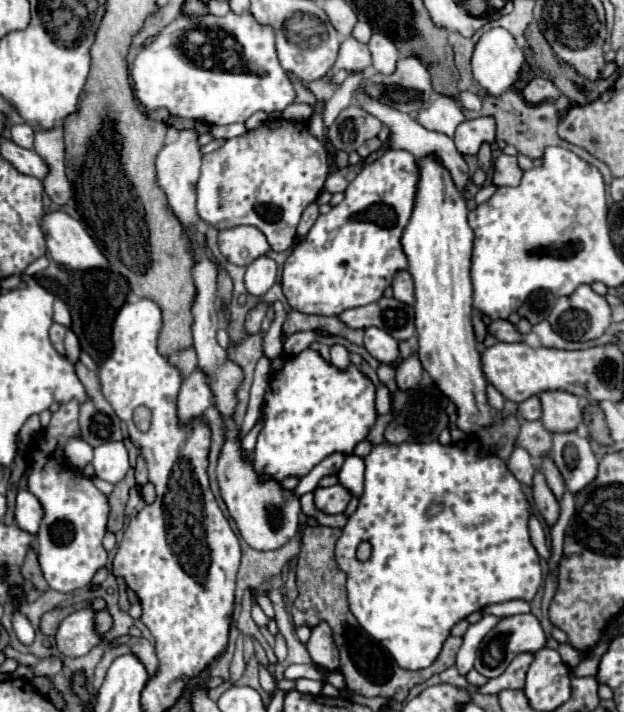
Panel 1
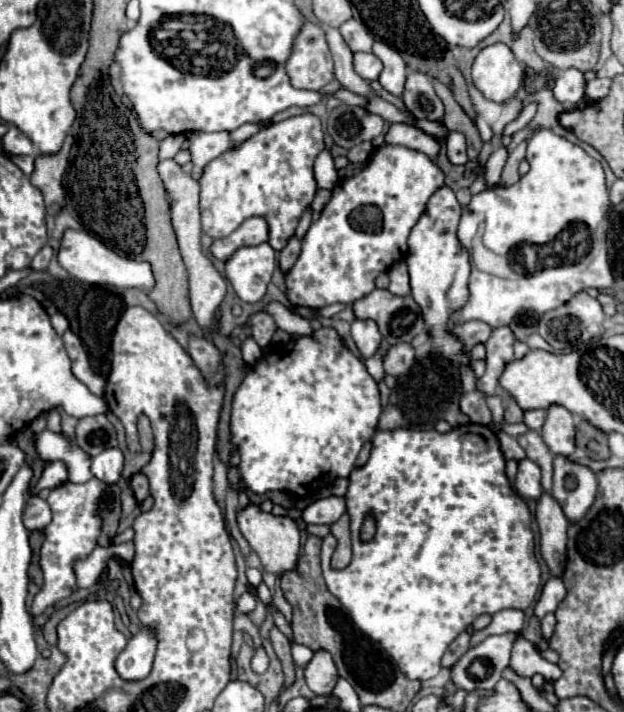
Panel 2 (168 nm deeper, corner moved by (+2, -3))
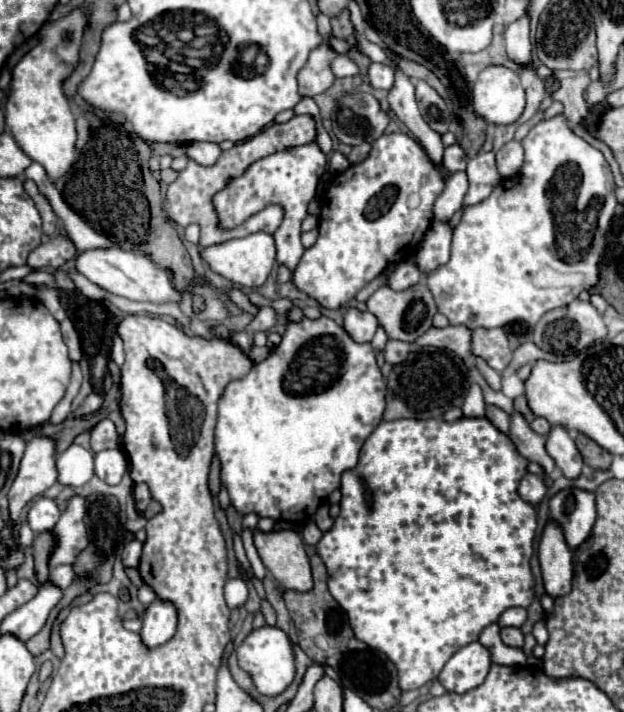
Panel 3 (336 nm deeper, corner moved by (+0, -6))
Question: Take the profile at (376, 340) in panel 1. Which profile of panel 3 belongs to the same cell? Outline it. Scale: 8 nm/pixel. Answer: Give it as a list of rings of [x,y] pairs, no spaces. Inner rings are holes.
[[[351,308],[345,314],[345,330],[355,342],[371,342],[379,324],[371,312],[359,312]]]

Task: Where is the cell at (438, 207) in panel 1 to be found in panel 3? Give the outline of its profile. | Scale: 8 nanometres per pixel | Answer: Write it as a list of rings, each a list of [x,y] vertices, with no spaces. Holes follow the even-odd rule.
[[[441,220],[431,222],[415,254],[415,264],[423,276],[435,272],[439,266],[449,262],[451,236],[453,236],[453,228],[449,226],[449,222],[441,222]]]

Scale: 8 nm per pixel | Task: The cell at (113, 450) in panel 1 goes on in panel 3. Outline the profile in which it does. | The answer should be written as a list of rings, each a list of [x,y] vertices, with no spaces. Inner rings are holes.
[[[119,448],[103,450],[103,452],[95,454],[95,474],[111,486],[121,482],[123,474],[127,472],[127,466],[129,466],[127,458],[125,458],[123,450],[119,450]]]

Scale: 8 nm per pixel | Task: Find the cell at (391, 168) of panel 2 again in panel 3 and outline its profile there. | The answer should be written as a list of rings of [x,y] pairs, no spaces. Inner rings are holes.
[[[395,132],[381,136],[371,144],[369,156],[333,178],[333,184],[323,196],[319,214],[319,236],[311,248],[305,250],[297,268],[293,270],[293,284],[323,308],[337,310],[345,306],[361,288],[375,280],[389,264],[407,260],[415,254],[423,234],[433,220],[433,204],[445,188],[445,178],[427,158],[425,150],[407,134]]]

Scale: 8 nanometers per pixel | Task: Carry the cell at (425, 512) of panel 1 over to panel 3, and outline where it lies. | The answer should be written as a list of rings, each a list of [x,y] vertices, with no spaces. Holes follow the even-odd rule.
[[[459,418],[455,422],[443,422],[443,420],[393,420],[393,422],[381,422],[371,436],[365,440],[359,456],[359,464],[353,470],[347,470],[341,480],[341,514],[335,518],[335,526],[323,534],[319,540],[317,554],[325,562],[329,580],[329,592],[339,602],[339,606],[347,612],[349,624],[355,632],[355,636],[361,642],[367,642],[367,646],[387,654],[387,658],[395,664],[399,672],[399,686],[403,690],[413,690],[419,686],[425,686],[427,682],[435,680],[443,666],[449,662],[451,654],[459,650],[459,646],[467,646],[477,640],[479,632],[497,622],[499,614],[505,608],[521,606],[529,608],[535,598],[535,578],[529,566],[531,554],[533,554],[533,538],[537,530],[537,514],[535,508],[521,500],[517,494],[519,480],[527,472],[527,460],[515,450],[515,444],[501,434],[487,418]],[[365,480],[367,488],[373,494],[373,508],[365,504],[365,486],[361,482]]]

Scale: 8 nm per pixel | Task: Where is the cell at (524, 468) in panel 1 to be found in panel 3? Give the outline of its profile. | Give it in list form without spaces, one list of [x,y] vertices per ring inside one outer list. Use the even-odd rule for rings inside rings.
[[[527,472],[519,484],[519,496],[529,504],[539,504],[547,494],[547,484],[541,476]]]

